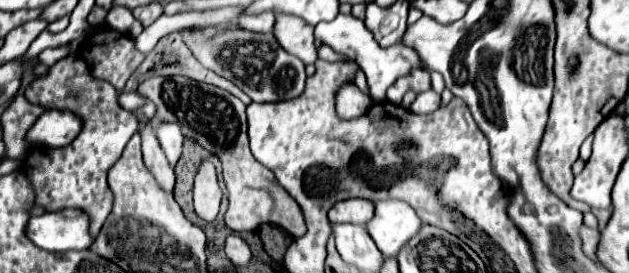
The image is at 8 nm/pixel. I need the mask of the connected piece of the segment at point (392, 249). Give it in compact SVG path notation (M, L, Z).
M381 201L375 205L375 217L367 231L385 257L397 257L401 247L421 229L421 219L405 201Z

